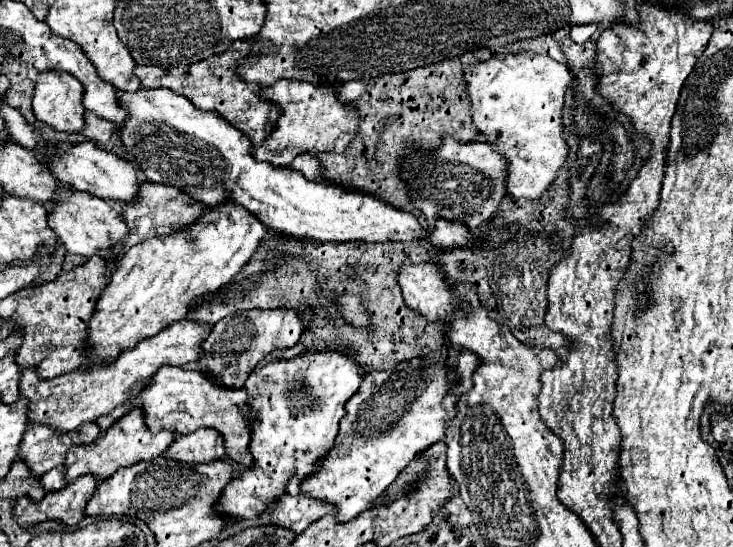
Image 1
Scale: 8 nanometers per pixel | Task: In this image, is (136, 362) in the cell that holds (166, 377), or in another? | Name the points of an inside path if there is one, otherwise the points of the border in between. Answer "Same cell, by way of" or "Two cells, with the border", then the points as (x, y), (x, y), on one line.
Two cells, with the border (127, 402), (131, 402), (133, 398), (136, 398), (151, 383), (152, 375), (155, 375), (156, 371), (160, 370), (160, 367), (192, 367)

